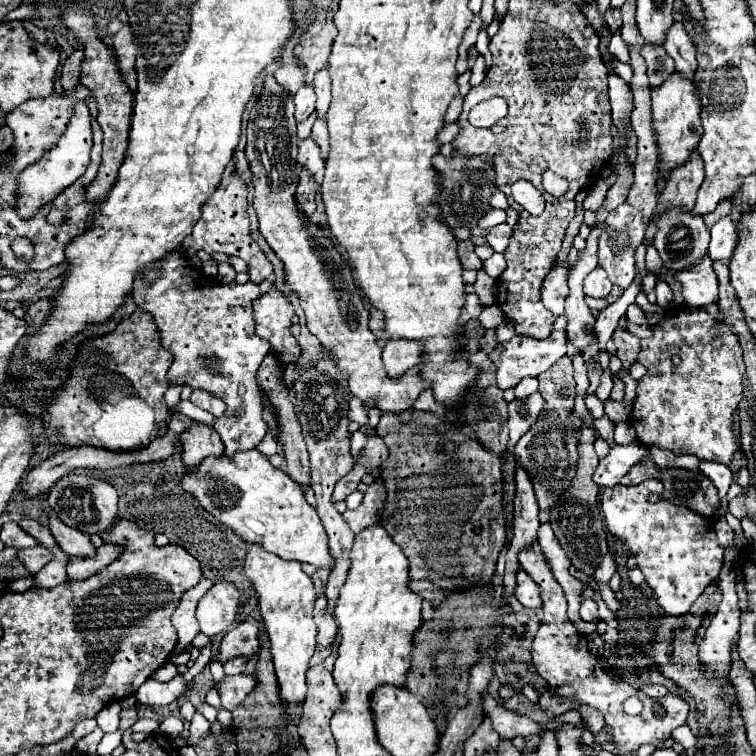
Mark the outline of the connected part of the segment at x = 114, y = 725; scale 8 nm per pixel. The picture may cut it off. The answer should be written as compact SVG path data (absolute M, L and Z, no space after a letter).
M120 703L116 705L106 705L98 715L96 715L96 721L98 721L98 727L104 731L104 733L112 733L118 729L118 723L120 723Z

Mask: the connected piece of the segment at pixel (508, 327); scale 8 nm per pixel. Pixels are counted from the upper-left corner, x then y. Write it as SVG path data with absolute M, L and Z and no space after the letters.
M508 321L508 323L500 323L494 331L496 331L496 341L498 341L498 343L504 343L504 341L508 341L508 339L512 339L512 337L516 335L510 321Z

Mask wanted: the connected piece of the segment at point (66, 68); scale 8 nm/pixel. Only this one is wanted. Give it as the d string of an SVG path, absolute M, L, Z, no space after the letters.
M76 51L76 53L72 53L72 55L66 59L66 63L62 65L62 77L60 77L60 81L62 81L62 87L64 87L66 93L70 93L70 91L76 87L76 81L78 81L78 77L80 77L82 57L84 57L84 53L82 53L82 51Z

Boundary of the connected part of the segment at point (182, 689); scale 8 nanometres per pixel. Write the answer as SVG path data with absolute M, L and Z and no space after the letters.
M176 675L168 683L158 683L154 679L148 679L136 691L136 699L138 699L138 703L148 703L152 707L160 707L160 705L174 703L184 693L186 693L186 681L182 675Z

